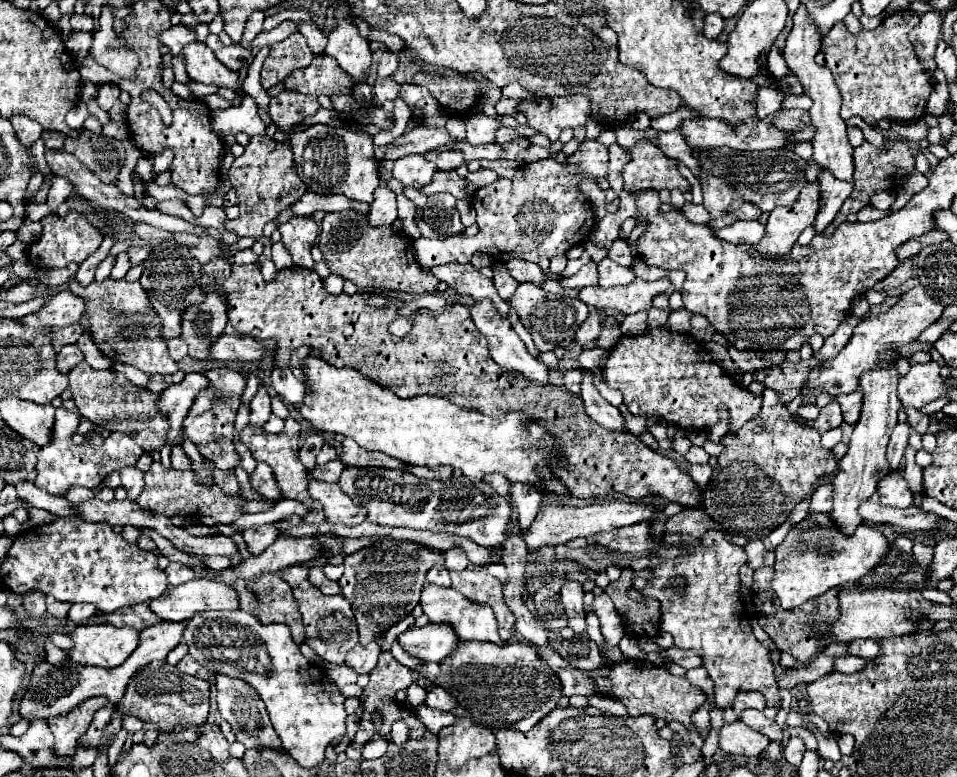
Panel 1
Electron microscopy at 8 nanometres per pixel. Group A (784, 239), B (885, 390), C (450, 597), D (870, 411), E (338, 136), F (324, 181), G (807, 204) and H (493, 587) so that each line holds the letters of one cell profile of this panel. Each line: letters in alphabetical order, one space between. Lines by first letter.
A G
B D
C
E F
H

